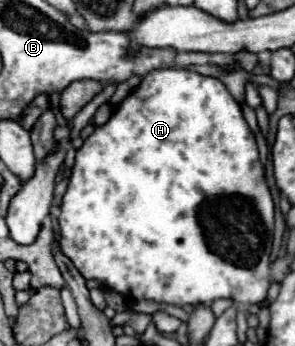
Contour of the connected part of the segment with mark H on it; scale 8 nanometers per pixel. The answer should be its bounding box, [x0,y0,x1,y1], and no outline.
[60,67,274,305]

